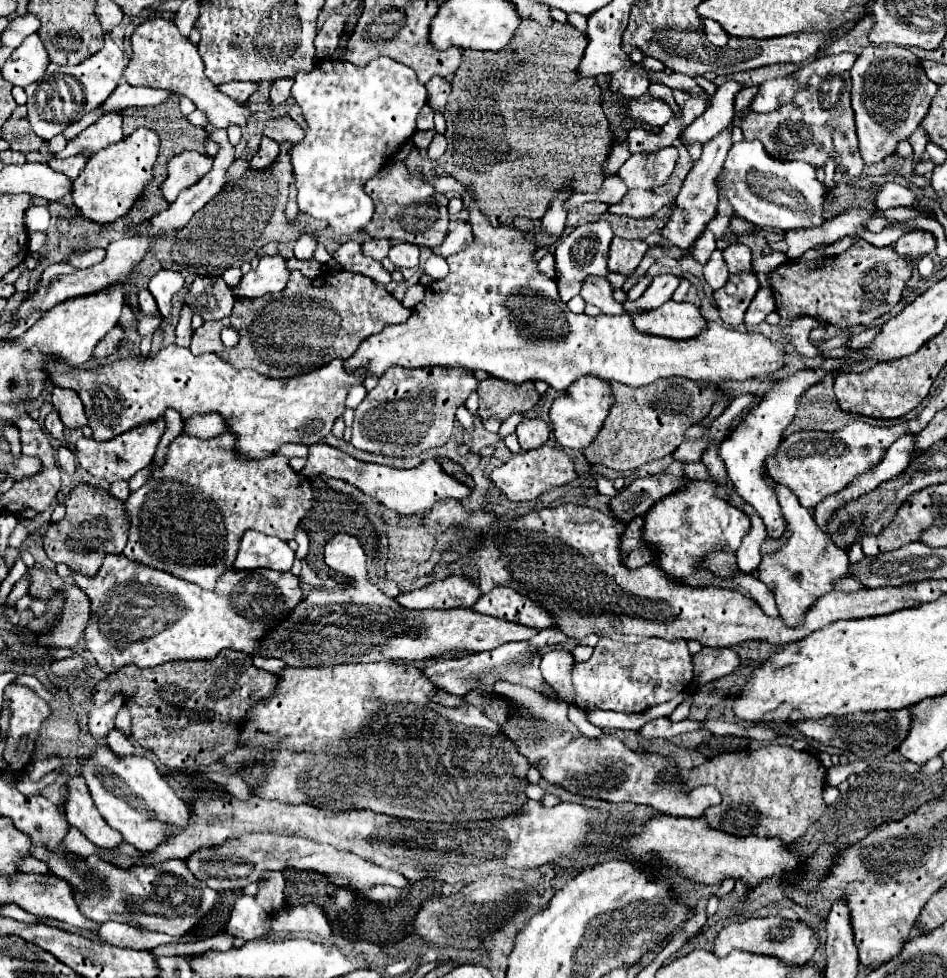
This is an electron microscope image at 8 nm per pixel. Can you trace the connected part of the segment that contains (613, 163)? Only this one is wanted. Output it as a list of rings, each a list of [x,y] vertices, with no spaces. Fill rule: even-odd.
[[[618,142],[612,146],[610,150],[610,158],[606,160],[606,166],[602,166],[602,176],[608,178],[612,174],[618,172],[618,168],[630,158],[630,150],[628,150],[628,144],[626,142]]]

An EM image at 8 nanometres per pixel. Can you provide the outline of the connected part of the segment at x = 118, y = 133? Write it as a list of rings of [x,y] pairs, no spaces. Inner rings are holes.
[[[112,112],[108,116],[102,116],[96,124],[86,128],[78,138],[70,140],[68,146],[56,154],[56,158],[68,158],[82,150],[98,152],[100,148],[106,148],[108,144],[122,140],[122,116],[118,112]]]

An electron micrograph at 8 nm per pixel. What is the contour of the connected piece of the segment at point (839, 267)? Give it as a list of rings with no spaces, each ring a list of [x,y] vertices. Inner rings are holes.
[[[864,240],[856,242],[854,246],[850,246],[846,252],[838,256],[826,256],[826,258],[812,260],[812,262],[788,260],[770,272],[772,290],[776,298],[776,312],[780,314],[782,320],[796,320],[798,316],[810,316],[810,318],[820,320],[822,324],[832,324],[838,330],[846,330],[846,328],[860,326],[860,324],[868,326],[878,316],[882,316],[880,314],[882,306],[894,308],[900,302],[906,282],[912,276],[912,268],[914,268],[914,262],[908,262],[902,256],[898,256],[894,248],[876,248]]]

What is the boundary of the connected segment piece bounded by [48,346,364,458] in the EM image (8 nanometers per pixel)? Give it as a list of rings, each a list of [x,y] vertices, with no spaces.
[[[168,346],[160,350],[152,358],[128,358],[128,360],[118,360],[110,366],[102,368],[92,368],[92,370],[78,370],[78,368],[66,368],[62,362],[50,362],[48,374],[52,382],[60,388],[70,388],[74,390],[80,400],[84,402],[88,426],[94,432],[94,438],[98,442],[106,442],[110,438],[116,438],[122,432],[128,432],[140,424],[154,422],[164,416],[168,408],[174,408],[180,412],[180,416],[192,418],[196,414],[220,414],[226,422],[228,432],[234,432],[236,442],[234,450],[242,454],[244,458],[268,458],[272,456],[282,444],[294,442],[294,444],[318,444],[324,436],[330,434],[332,424],[338,416],[342,416],[344,400],[348,388],[362,384],[362,374],[346,374],[342,360],[332,360],[330,364],[302,374],[294,378],[268,378],[262,376],[254,370],[236,370],[228,362],[220,360],[216,354],[198,354],[194,356],[188,348],[180,346]]]

